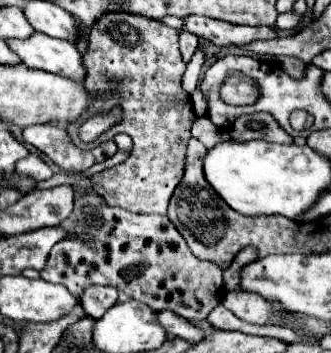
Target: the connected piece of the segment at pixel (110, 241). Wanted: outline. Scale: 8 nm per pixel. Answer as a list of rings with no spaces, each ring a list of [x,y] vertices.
[[[111,205],[91,207],[91,215],[101,219],[101,223],[75,239],[59,241],[51,249],[41,279],[65,285],[75,297],[87,285],[113,285],[155,311],[169,309],[185,319],[197,321],[205,319],[219,305],[225,293],[221,269],[215,263],[197,259],[169,217],[139,215]]]

